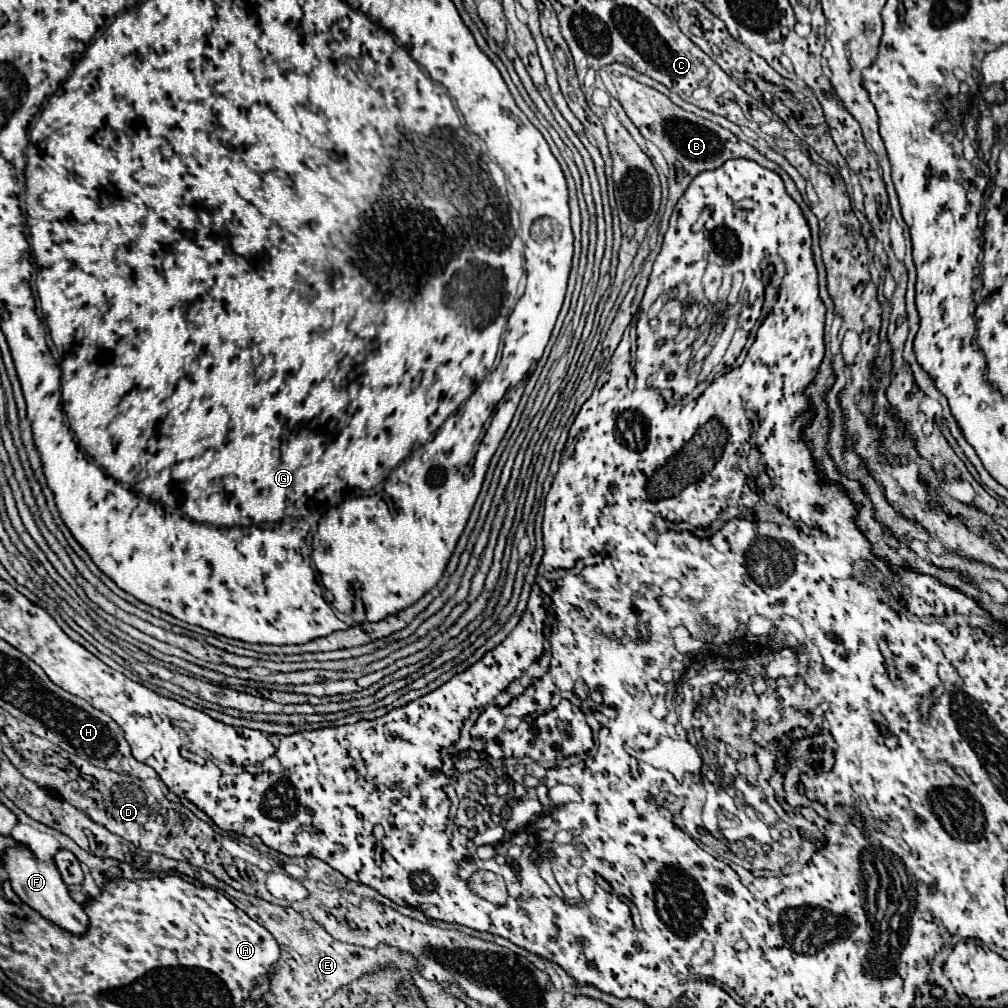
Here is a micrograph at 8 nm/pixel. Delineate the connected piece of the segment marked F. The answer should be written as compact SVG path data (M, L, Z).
M12 848L6 850L6 854L2 856L2 866L8 872L8 880L14 888L14 892L18 894L18 898L28 904L32 910L36 910L40 916L44 916L48 922L52 922L54 926L74 934L74 936L82 936L88 930L88 916L86 912L70 898L66 884L62 882L54 862L40 862L28 848Z

